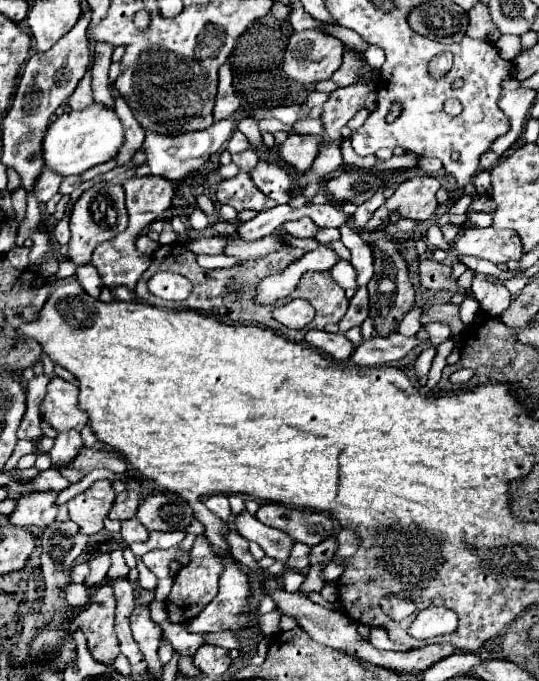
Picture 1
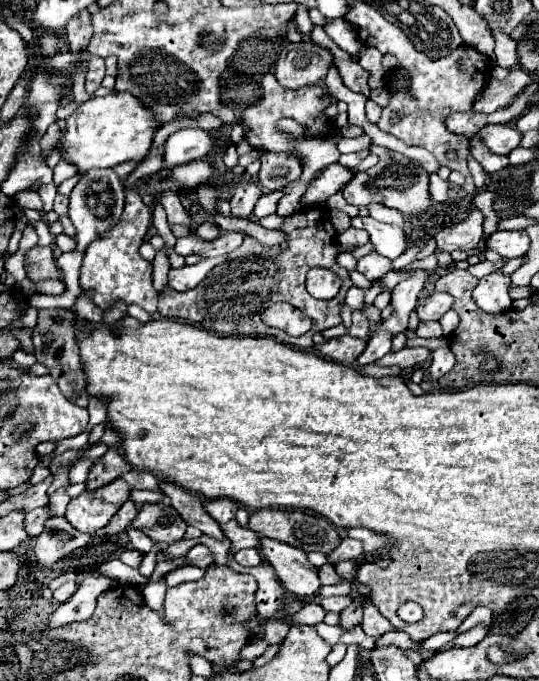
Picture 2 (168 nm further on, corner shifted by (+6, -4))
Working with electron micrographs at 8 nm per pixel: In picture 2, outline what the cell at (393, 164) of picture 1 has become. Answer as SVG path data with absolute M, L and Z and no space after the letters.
M331 164L325 168L325 172L321 174L321 178L313 180L309 184L309 188L305 190L305 194L301 196L301 204L319 204L325 202L329 196L333 196L335 192L341 190L341 186L351 180L355 174L341 166L341 164Z

